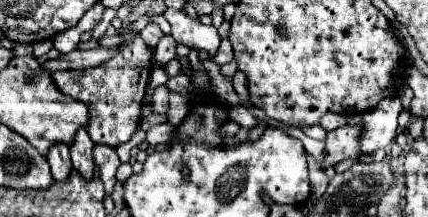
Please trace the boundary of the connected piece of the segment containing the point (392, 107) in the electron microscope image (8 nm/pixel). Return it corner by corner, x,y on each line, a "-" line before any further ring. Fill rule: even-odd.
389,95
387,99
381,99
379,105
375,105
371,111
363,115
365,133
361,137
361,153
371,153
377,149
387,149
397,131
397,117
401,113
401,97

